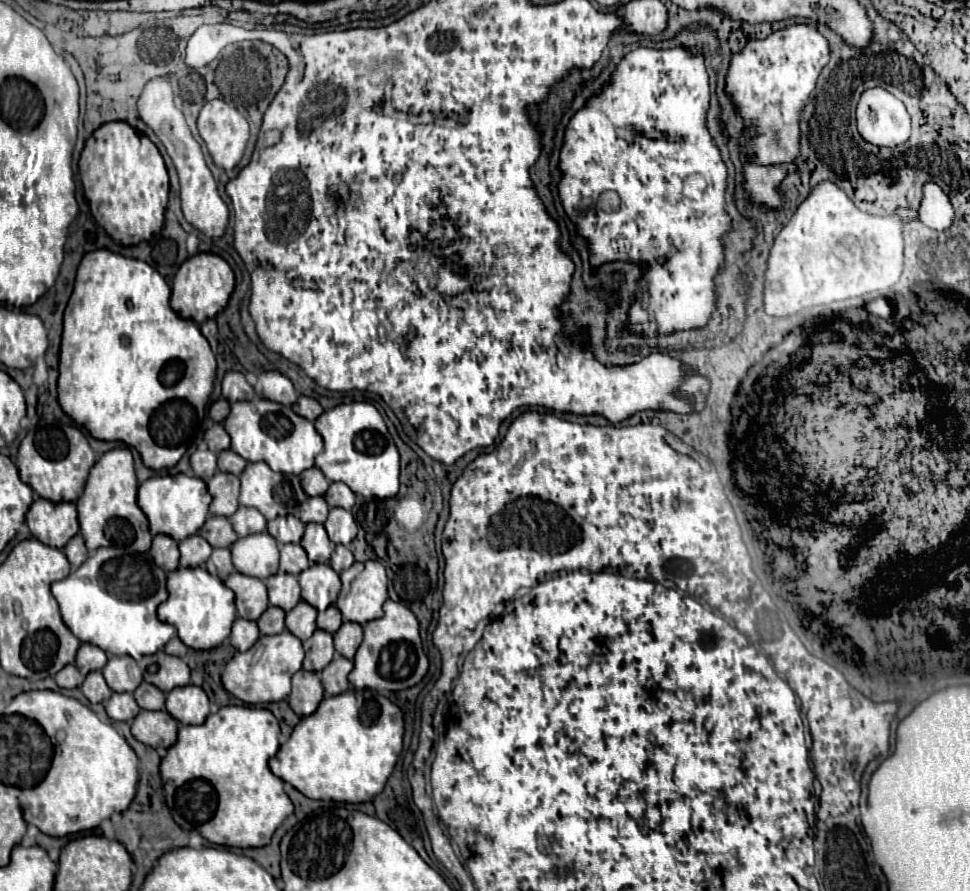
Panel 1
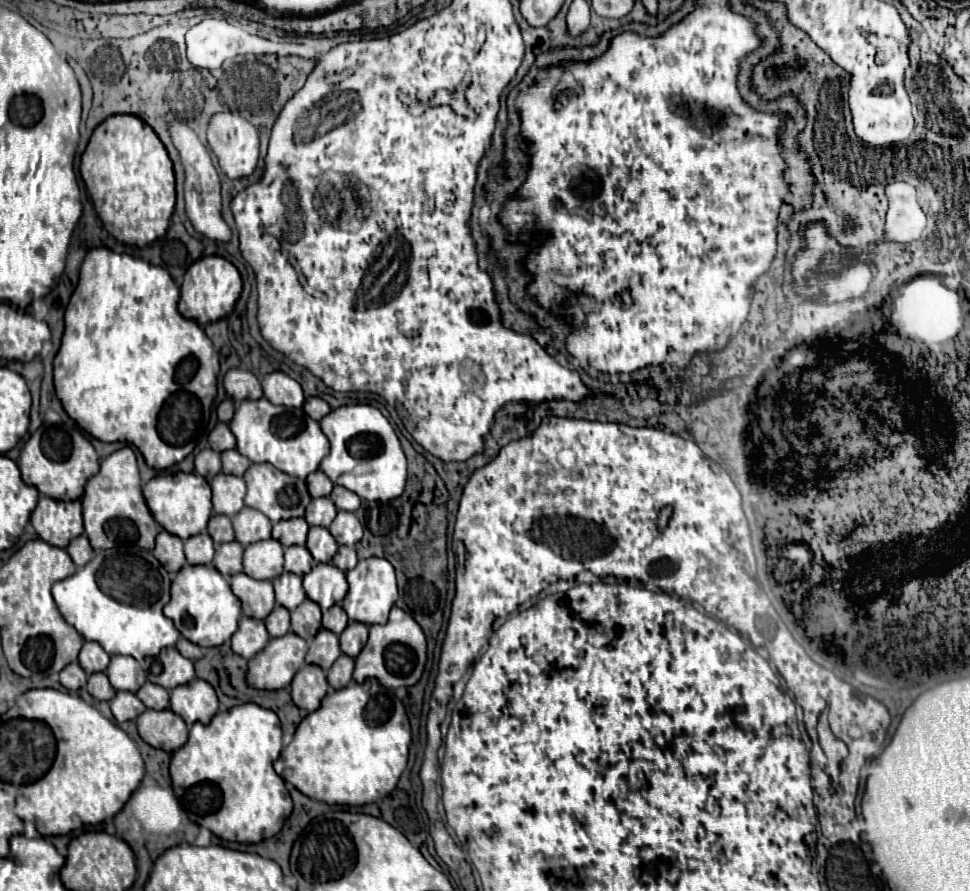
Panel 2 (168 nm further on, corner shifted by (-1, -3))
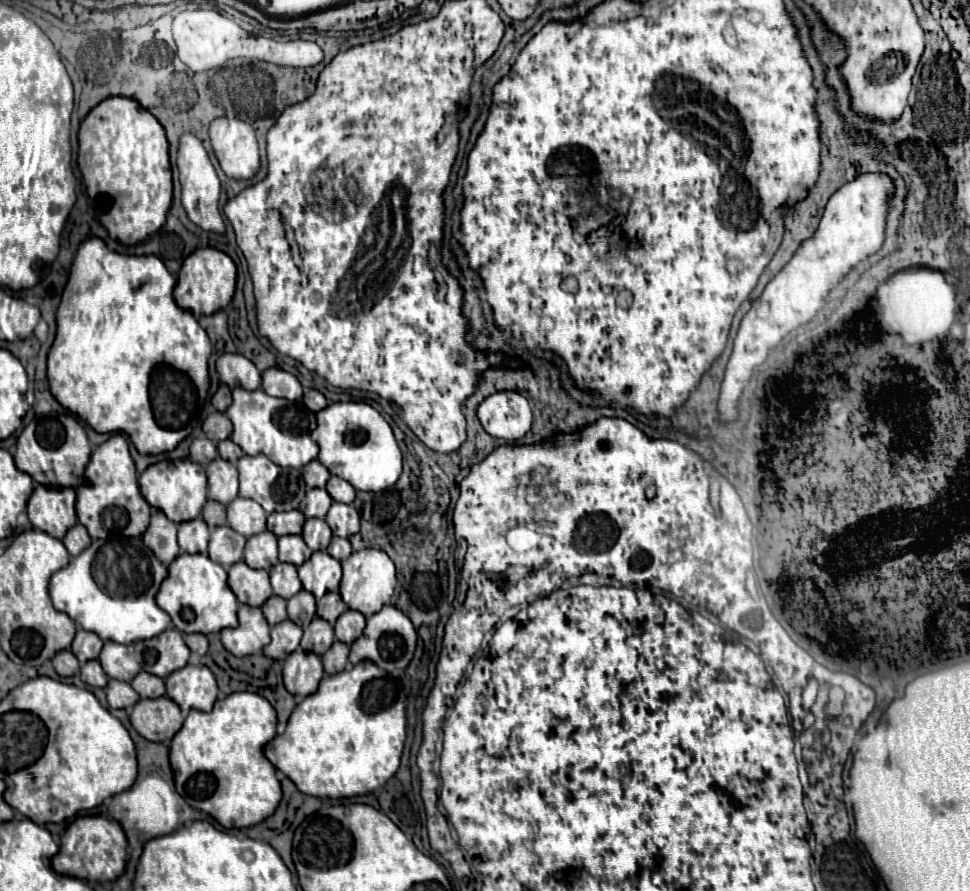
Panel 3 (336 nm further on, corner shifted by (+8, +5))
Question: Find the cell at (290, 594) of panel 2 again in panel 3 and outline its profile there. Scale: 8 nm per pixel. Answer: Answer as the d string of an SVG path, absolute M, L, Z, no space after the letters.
M277 563L269 571L269 577L271 577L273 593L279 595L279 597L283 597L285 601L303 589L303 585L301 585L301 581L297 577L297 567L295 565Z

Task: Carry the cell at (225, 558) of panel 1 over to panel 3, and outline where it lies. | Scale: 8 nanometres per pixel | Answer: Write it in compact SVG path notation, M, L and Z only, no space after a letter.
M223 525L221 529L213 529L209 539L209 557L213 557L213 561L229 569L233 563L243 559L245 541L247 539L237 531L233 531L229 525Z

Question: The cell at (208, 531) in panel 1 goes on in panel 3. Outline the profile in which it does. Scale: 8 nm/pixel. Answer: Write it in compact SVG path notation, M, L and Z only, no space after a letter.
M207 501L205 507L203 507L201 517L209 525L209 529L221 527L221 525L225 525L225 505L221 505L217 501Z

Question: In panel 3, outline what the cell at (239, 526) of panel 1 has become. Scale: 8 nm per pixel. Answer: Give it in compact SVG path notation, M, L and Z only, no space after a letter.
M237 497L227 505L227 525L245 537L265 531L265 519L263 507L253 499Z

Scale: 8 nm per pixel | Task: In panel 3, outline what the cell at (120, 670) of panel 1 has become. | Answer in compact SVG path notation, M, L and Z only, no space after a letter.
M107 641L103 645L99 661L101 661L103 671L109 677L119 679L119 681L127 681L127 683L141 671L141 665L137 665L131 651L125 645L115 643L115 641Z

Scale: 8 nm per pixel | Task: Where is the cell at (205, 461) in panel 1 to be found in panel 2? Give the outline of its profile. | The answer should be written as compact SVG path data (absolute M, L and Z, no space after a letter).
M210 447L202 449L202 451L196 455L196 471L198 471L202 477L210 479L210 477L214 477L220 469L222 469L220 455L214 453Z

